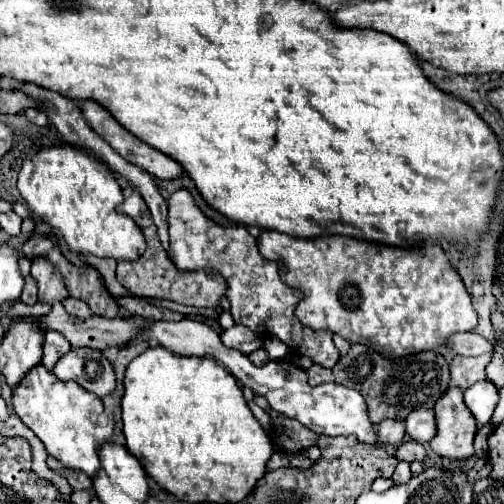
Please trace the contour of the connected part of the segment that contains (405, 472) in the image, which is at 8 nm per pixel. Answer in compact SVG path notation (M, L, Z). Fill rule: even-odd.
M400 461L398 467L396 467L396 471L394 471L394 475L392 475L394 483L396 483L396 485L406 483L410 477L412 477L412 473L410 473L410 463L408 463L408 461Z

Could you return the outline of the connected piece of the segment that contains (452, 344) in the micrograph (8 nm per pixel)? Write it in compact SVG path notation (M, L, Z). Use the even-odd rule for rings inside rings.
M458 333L458 335L452 335L446 345L448 345L448 349L454 349L458 355L466 355L466 357L480 355L480 353L492 349L492 345L484 337L480 337L476 333Z

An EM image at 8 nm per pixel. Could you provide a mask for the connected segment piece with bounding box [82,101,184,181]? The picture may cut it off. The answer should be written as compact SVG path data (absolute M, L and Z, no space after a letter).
M84 101L84 103L82 103L82 111L84 111L84 117L86 117L88 125L90 125L102 139L106 139L108 145L110 145L112 149L116 149L128 163L132 163L132 165L144 169L146 173L150 173L152 177L162 179L162 181L164 181L164 179L166 179L166 181L178 179L178 177L184 175L184 167L182 167L178 161L174 161L172 157L164 155L164 153L158 151L158 149L152 149L150 145L146 145L144 141L140 141L136 135L132 135L130 131L126 131L126 129L124 129L104 107L100 107L98 103L94 103L94 101Z

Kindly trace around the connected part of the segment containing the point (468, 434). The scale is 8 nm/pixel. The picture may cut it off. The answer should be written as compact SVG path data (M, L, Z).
M448 389L434 405L438 433L430 441L430 447L448 459L468 459L474 455L476 419L462 399L462 389Z

